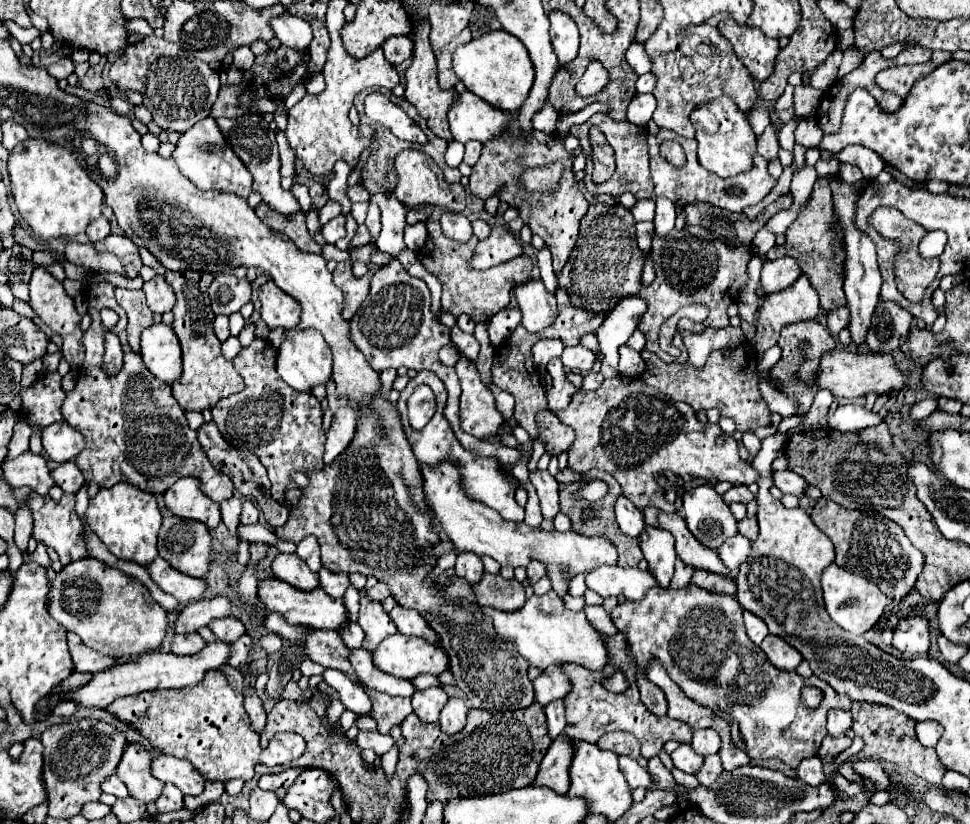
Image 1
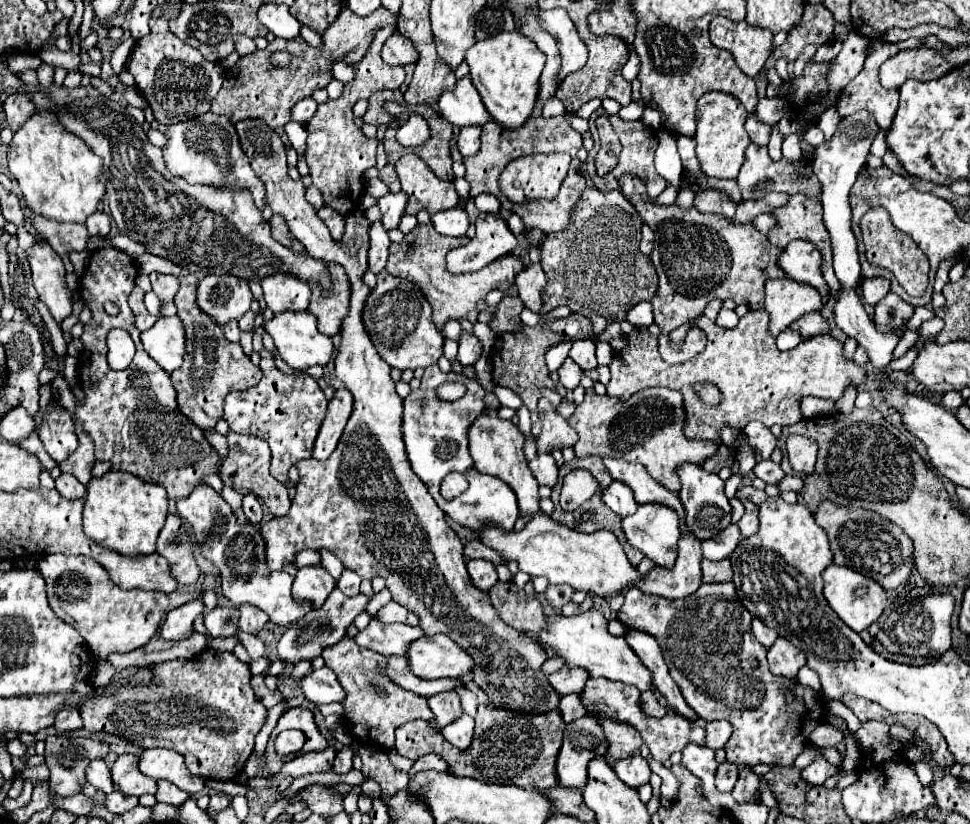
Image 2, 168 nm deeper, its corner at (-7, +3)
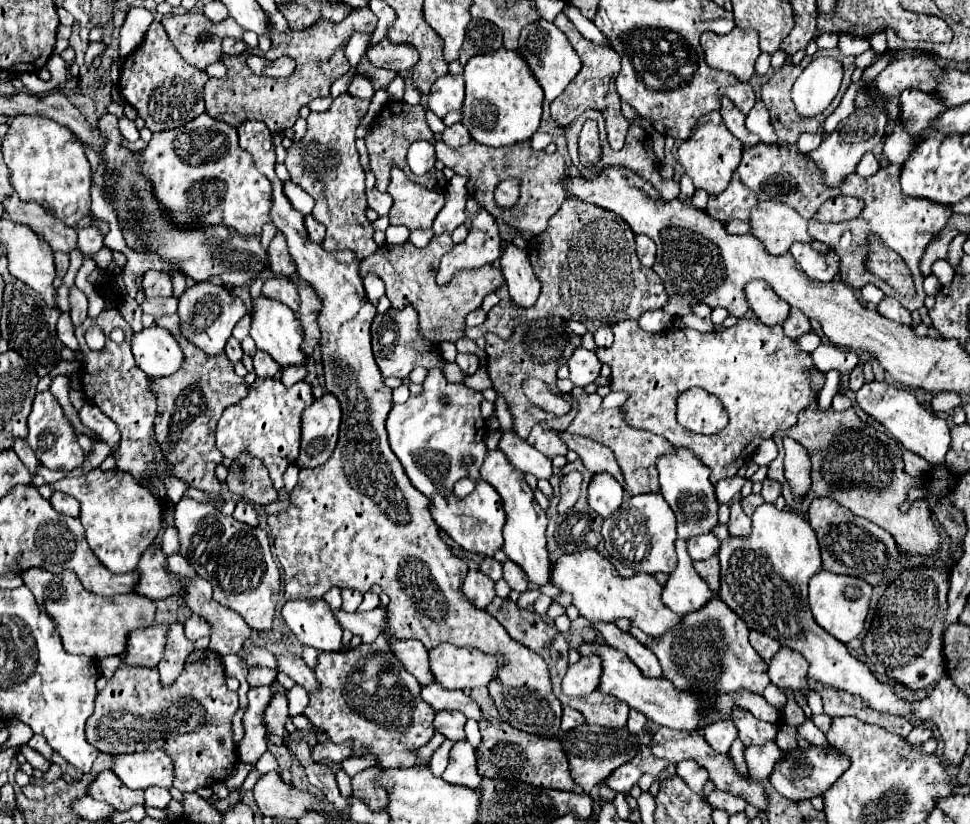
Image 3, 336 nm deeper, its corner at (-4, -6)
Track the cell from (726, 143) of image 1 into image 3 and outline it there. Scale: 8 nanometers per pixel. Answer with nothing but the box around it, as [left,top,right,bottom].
[679,110,743,196]

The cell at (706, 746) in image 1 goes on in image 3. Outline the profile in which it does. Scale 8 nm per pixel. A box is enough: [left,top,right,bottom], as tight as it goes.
[703,720,737,754]

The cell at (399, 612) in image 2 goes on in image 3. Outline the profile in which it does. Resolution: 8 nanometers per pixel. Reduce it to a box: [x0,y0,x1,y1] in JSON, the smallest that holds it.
[337,606,389,644]

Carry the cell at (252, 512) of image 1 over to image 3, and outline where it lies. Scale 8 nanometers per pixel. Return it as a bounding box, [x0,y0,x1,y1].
[233,500,257,526]

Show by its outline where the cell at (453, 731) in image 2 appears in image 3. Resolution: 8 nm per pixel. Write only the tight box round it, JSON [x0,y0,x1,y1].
[443,740,481,788]

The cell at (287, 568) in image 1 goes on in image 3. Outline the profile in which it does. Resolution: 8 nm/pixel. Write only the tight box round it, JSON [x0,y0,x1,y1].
[281,598,341,652]

